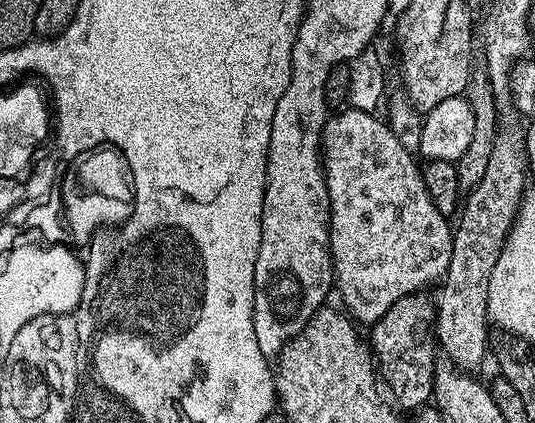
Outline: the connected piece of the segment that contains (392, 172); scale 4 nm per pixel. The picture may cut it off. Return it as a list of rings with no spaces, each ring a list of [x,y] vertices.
[[[343,109],[332,114],[323,127],[321,154],[323,156],[323,178],[327,180],[327,192],[331,202],[331,270],[333,272],[333,283],[337,288],[337,295],[339,291],[344,305],[347,306],[345,308],[346,314],[360,324],[363,322],[367,323],[366,325],[373,325],[401,297],[422,292],[427,289],[430,283],[438,284],[442,280],[443,274],[449,269],[449,257],[453,257],[453,227],[448,216],[440,213],[437,205],[433,205],[433,201],[425,189],[420,164],[415,164],[416,156],[405,145],[401,145],[401,141],[397,141],[391,126],[378,114],[354,109]]]

